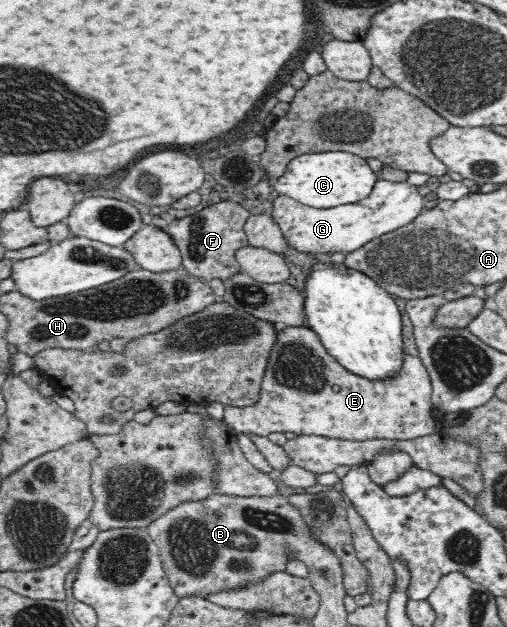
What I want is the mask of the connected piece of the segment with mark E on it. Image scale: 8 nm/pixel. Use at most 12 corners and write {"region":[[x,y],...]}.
{"region":[[308,326],[276,328],[236,433],[412,440],[441,425],[406,355],[371,382]]}

